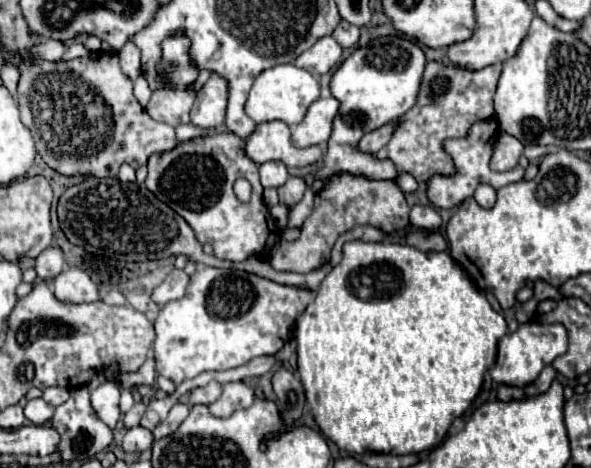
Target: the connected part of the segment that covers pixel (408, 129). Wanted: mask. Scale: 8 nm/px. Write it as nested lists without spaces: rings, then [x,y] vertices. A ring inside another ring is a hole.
[[[429,61],[421,79],[417,103],[397,121],[397,129],[391,141],[375,153],[377,159],[393,161],[397,173],[409,173],[419,183],[429,181],[435,175],[455,175],[455,165],[449,153],[443,149],[443,141],[467,137],[469,127],[477,121],[489,121],[493,117],[493,93],[501,65],[489,65],[481,71],[469,71],[459,65],[445,65]]]

